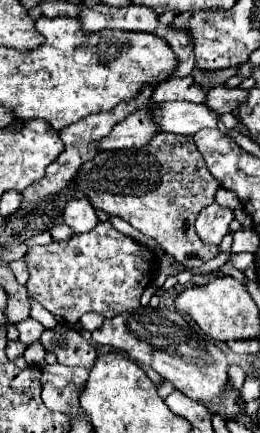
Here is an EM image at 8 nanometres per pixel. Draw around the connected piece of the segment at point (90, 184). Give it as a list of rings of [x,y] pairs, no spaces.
[[[157,134],[153,140],[137,150],[121,152],[121,150],[103,150],[93,160],[85,162],[77,176],[75,184],[85,194],[85,198],[99,210],[103,210],[109,216],[119,216],[125,222],[129,222],[135,230],[145,234],[147,238],[153,238],[167,254],[175,256],[183,266],[187,268],[199,268],[203,262],[213,258],[219,248],[205,244],[193,224],[197,220],[197,214],[207,208],[215,200],[217,192],[217,180],[211,176],[211,172],[205,166],[203,156],[199,154],[197,146],[193,144],[193,136],[181,136],[181,134]]]

